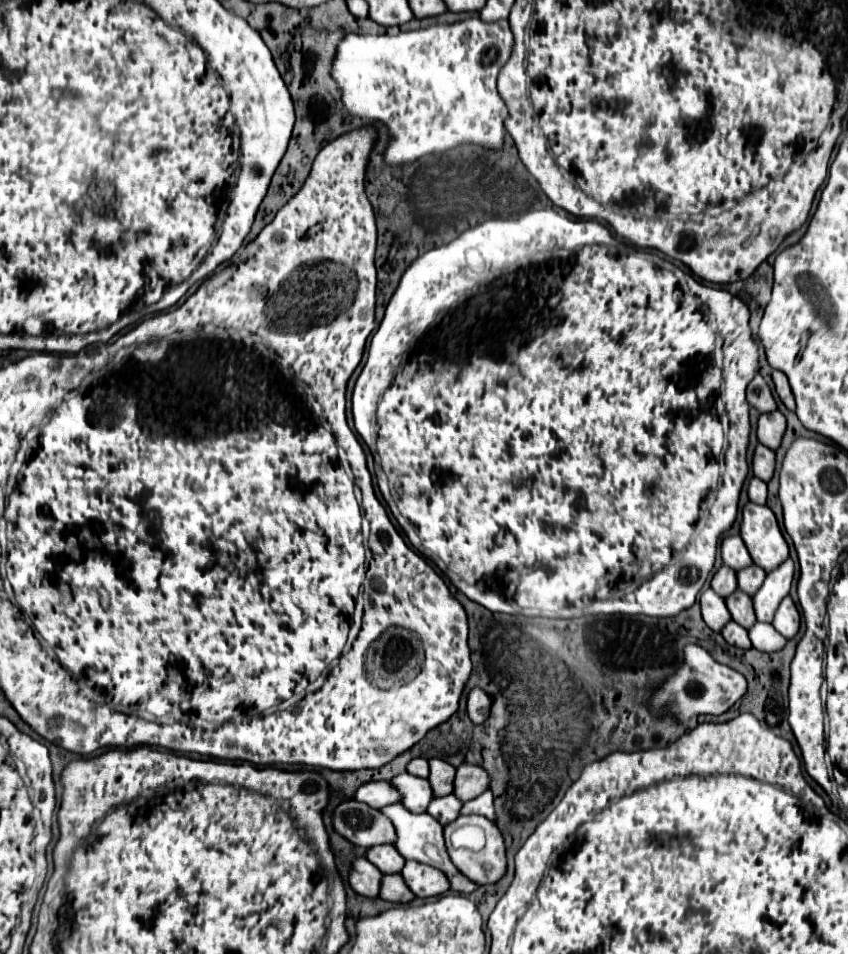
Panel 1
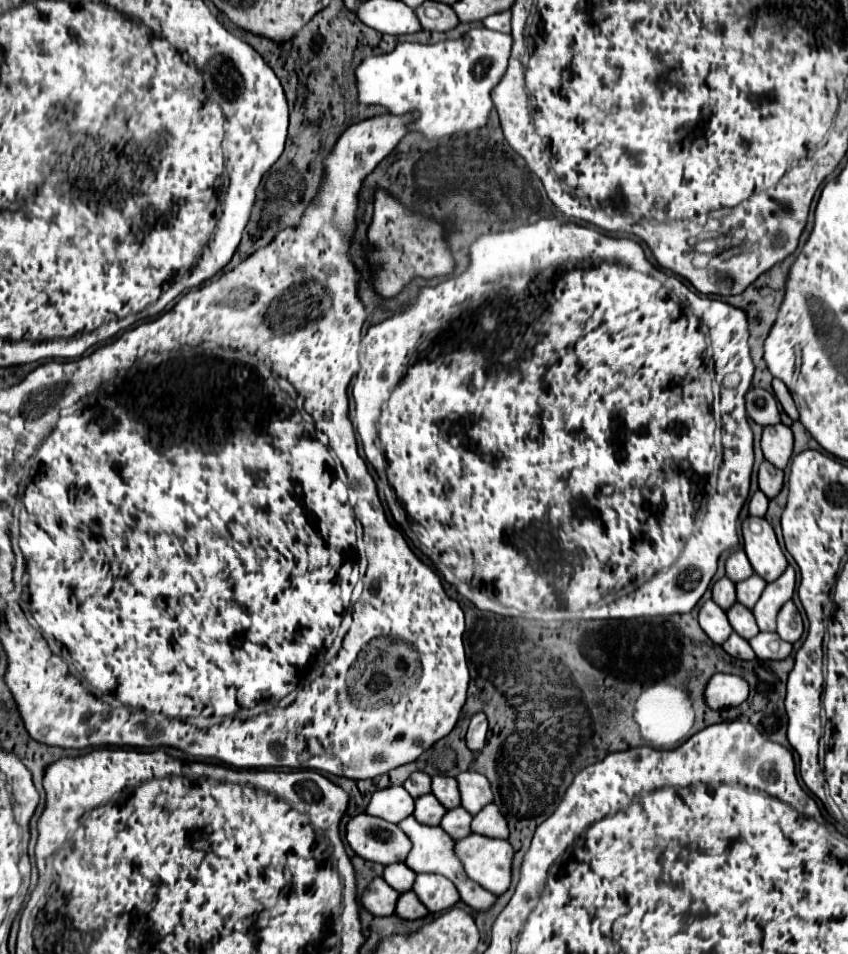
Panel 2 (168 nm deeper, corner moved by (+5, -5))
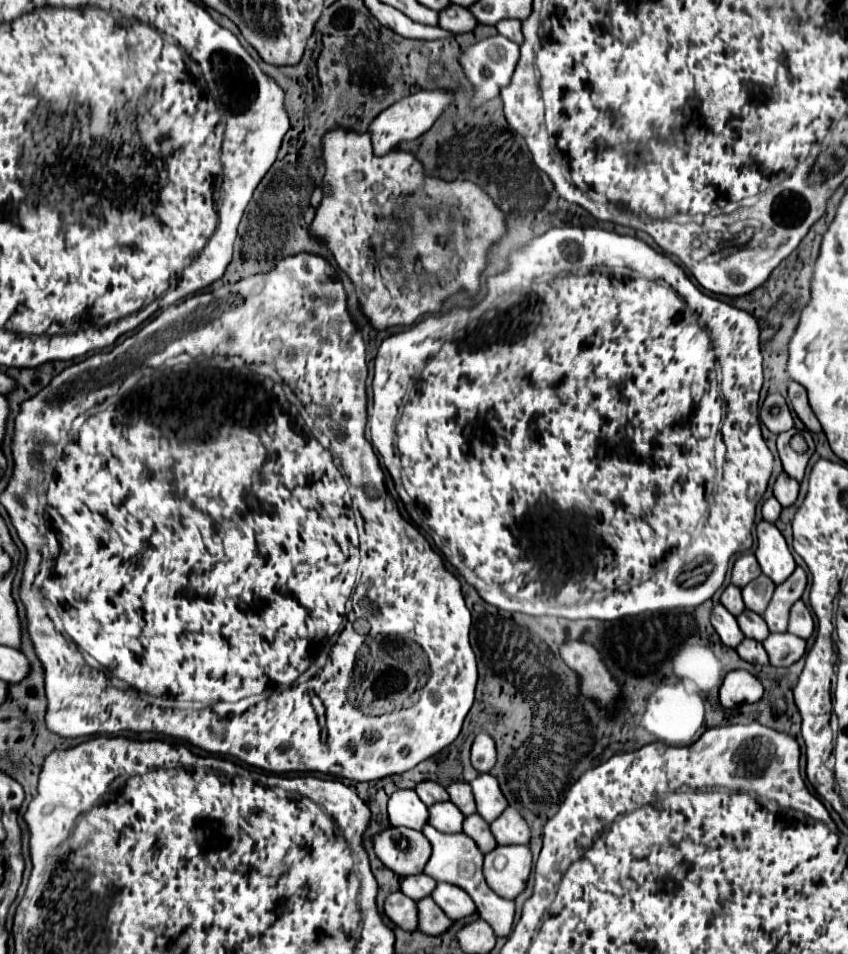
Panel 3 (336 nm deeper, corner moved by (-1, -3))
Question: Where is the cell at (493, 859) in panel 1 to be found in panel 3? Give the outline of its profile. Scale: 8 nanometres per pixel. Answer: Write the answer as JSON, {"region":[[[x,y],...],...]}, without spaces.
{"region":[[[497,845],[485,853],[483,873],[487,885],[505,899],[515,899],[531,873],[531,851],[527,845]]]}

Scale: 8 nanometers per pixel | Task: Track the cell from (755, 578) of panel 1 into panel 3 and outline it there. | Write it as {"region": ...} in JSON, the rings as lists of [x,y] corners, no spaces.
{"region":[[[759,575],[755,581],[751,581],[749,585],[743,587],[745,607],[761,615],[771,601],[773,589],[775,589],[775,583],[771,579],[767,579],[767,575]]]}

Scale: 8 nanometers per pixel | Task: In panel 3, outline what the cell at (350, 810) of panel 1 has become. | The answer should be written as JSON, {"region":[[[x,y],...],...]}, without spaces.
{"region":[[[389,827],[371,837],[375,855],[385,867],[401,877],[423,871],[431,855],[431,845],[421,831],[407,827]]]}

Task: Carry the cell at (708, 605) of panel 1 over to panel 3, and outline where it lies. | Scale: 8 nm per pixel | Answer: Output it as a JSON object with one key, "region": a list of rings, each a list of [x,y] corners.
{"region":[[[719,603],[713,607],[713,613],[711,613],[711,625],[715,627],[715,631],[719,633],[721,641],[727,645],[727,647],[737,647],[739,641],[743,641],[743,633],[737,625],[737,619]]]}

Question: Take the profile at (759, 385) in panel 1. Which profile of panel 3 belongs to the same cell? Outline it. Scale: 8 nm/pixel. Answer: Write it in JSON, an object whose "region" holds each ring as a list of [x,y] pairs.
{"region":[[[769,393],[759,409],[759,419],[771,433],[781,433],[793,427],[793,417],[787,401],[779,393]]]}

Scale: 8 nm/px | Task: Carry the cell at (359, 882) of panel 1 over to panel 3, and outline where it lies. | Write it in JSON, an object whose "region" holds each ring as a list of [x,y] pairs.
{"region":[[[401,891],[391,893],[385,899],[385,915],[399,925],[401,929],[417,929],[417,917],[415,917],[415,901],[403,895]]]}

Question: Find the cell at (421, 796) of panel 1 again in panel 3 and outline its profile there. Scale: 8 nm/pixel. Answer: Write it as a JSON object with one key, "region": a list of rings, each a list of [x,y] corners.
{"region":[[[441,801],[429,807],[429,823],[439,831],[457,833],[461,831],[463,819],[465,819],[463,813],[451,801]]]}

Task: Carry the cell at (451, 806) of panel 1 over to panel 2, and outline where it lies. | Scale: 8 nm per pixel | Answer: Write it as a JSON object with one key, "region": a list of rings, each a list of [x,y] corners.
{"region":[[[463,807],[447,811],[447,815],[441,819],[441,827],[453,837],[453,839],[463,839],[465,835],[471,835],[471,813],[465,811]]]}

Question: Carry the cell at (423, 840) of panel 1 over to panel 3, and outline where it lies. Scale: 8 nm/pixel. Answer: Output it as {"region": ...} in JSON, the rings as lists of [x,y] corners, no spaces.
{"region":[[[429,823],[423,827],[423,835],[429,839],[431,847],[433,847],[433,853],[423,869],[425,875],[433,877],[435,881],[445,881],[445,883],[453,883],[461,889],[465,889],[473,903],[477,905],[477,911],[479,911],[479,917],[485,919],[495,935],[499,937],[507,937],[509,931],[511,931],[511,925],[513,925],[513,915],[515,915],[515,903],[509,901],[509,899],[503,899],[499,897],[495,891],[489,889],[489,885],[485,883],[483,879],[483,871],[481,871],[481,865],[483,865],[483,853],[479,851],[479,847],[475,845],[475,841],[471,837],[467,837],[465,833],[441,833],[437,831],[435,827],[431,827]]]}

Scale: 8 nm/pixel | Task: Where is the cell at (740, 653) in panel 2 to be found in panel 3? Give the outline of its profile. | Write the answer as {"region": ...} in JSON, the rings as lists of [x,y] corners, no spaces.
{"region":[[[743,639],[743,641],[735,647],[735,651],[739,653],[741,659],[745,659],[745,661],[749,661],[749,663],[759,663],[759,665],[767,665],[767,663],[769,663],[763,645],[761,645],[759,641],[755,641],[755,639]]]}

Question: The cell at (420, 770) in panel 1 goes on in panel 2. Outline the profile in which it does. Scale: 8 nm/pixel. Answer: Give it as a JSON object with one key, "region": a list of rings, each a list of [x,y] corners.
{"region":[[[417,771],[417,773],[413,773],[413,775],[405,781],[403,787],[409,791],[409,795],[411,795],[413,799],[417,799],[417,797],[421,797],[421,795],[431,793],[431,777]]]}

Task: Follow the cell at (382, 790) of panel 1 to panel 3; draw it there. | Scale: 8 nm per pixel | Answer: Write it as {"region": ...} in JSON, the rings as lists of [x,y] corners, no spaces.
{"region":[[[399,789],[389,799],[389,823],[393,827],[421,829],[427,823],[429,811],[413,789]]]}

